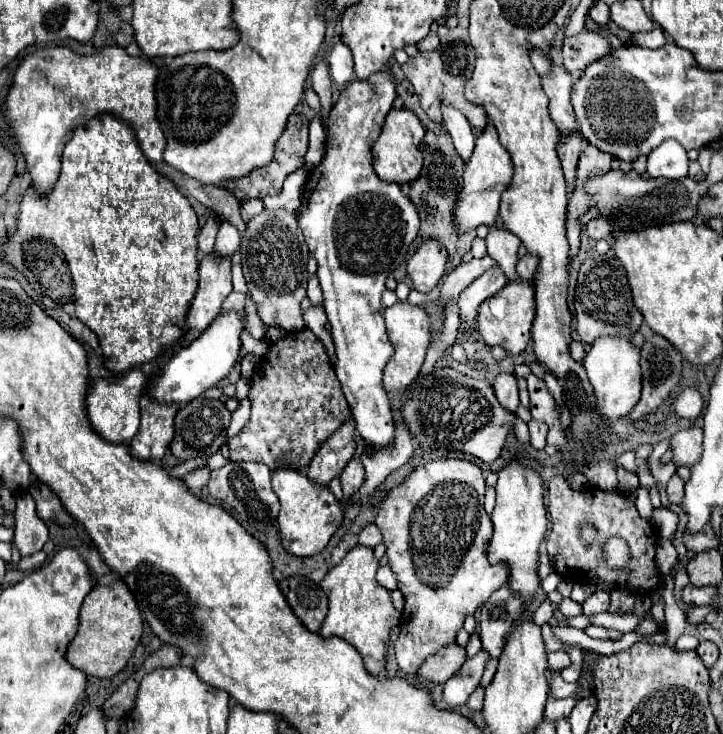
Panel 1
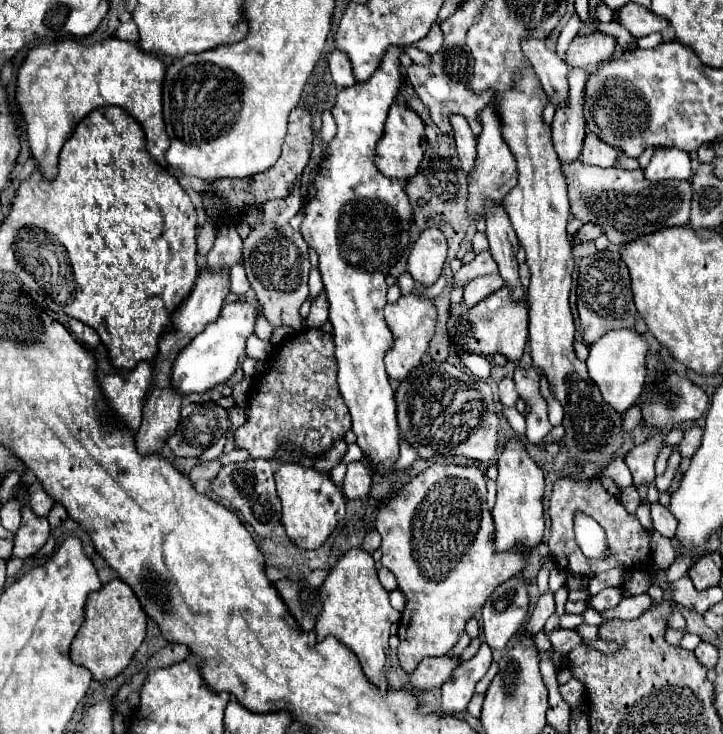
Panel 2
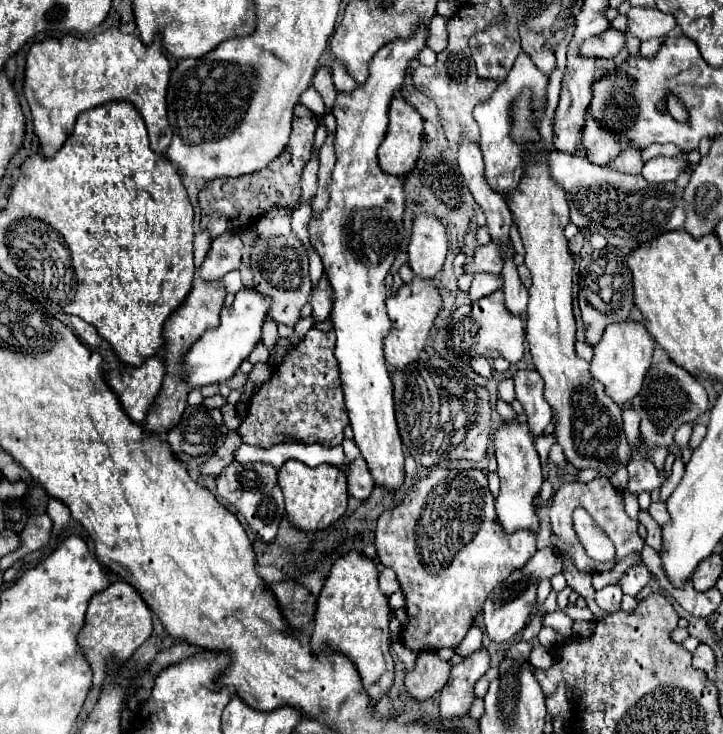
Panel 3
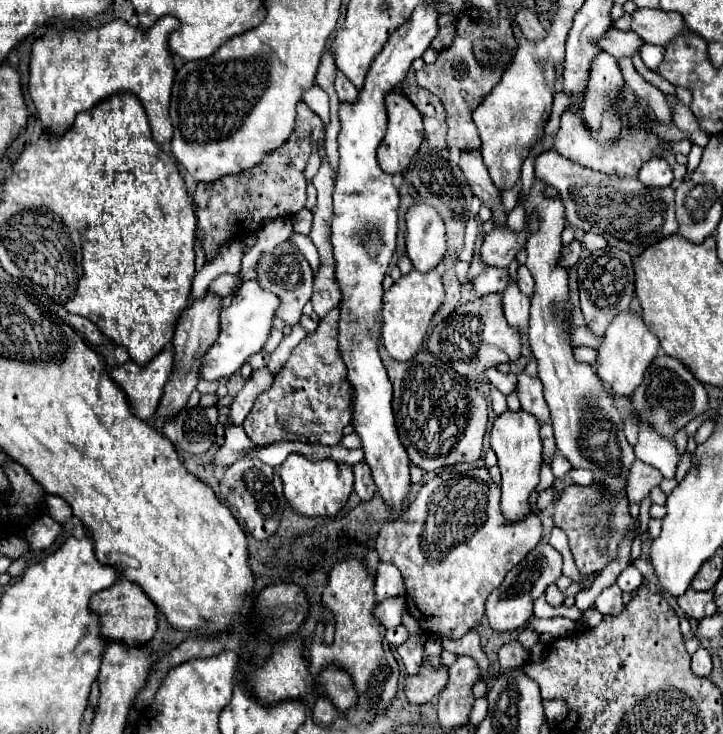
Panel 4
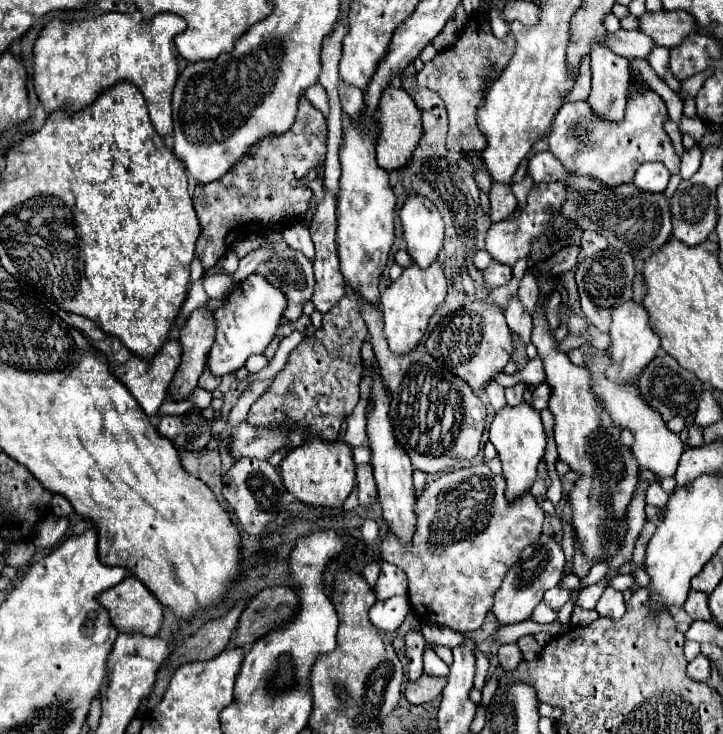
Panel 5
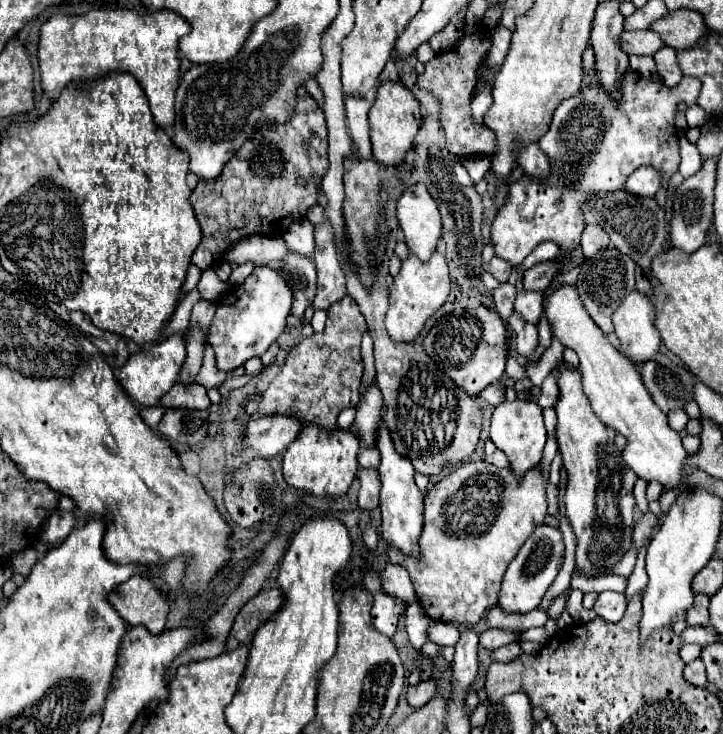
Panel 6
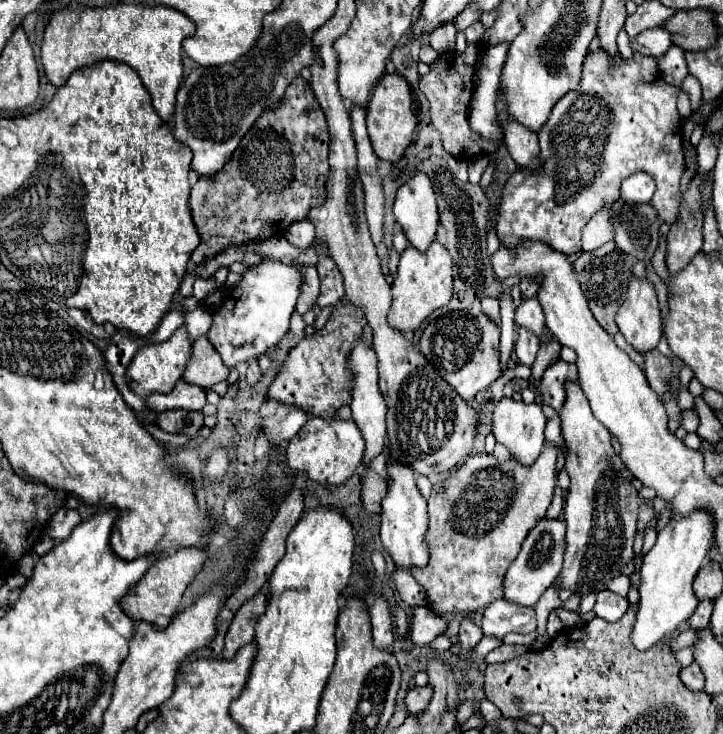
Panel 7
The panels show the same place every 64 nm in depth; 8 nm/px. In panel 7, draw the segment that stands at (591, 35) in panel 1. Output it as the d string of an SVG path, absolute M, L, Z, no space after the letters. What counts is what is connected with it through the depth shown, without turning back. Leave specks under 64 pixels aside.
M660 26L644 30L636 38L630 40L630 48L644 56L662 56L670 46L672 46L670 32L666 32Z

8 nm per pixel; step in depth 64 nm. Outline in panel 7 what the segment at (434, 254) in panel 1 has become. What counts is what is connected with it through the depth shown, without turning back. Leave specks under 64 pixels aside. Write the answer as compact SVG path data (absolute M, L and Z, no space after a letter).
M416 174L398 190L394 216L402 226L410 246L418 252L426 252L438 228L436 196L426 174Z

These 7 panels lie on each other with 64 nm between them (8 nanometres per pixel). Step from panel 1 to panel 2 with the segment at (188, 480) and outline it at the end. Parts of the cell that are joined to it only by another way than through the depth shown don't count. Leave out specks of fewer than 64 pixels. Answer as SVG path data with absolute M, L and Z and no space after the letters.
M212 460L212 462L204 462L204 464L196 464L190 472L188 472L188 478L190 482L198 482L198 480L212 480L218 470L220 470L220 462L218 460Z

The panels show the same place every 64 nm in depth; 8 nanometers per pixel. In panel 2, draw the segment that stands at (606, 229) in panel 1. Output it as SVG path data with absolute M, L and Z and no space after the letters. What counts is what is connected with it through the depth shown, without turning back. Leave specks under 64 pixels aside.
M584 224L584 226L580 228L580 232L578 232L574 244L578 244L580 238L582 238L582 240L596 240L598 236L602 236L602 230L600 230L598 226L594 226L594 224Z

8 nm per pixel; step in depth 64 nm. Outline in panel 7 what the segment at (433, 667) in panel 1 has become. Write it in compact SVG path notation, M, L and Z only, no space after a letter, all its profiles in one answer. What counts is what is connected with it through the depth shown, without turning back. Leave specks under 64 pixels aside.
M426 684L426 686L416 686L416 688L408 690L408 694L406 694L406 706L408 706L410 714L412 714L412 716L420 714L420 712L428 706L430 698L432 698L432 686L430 686L430 684Z

